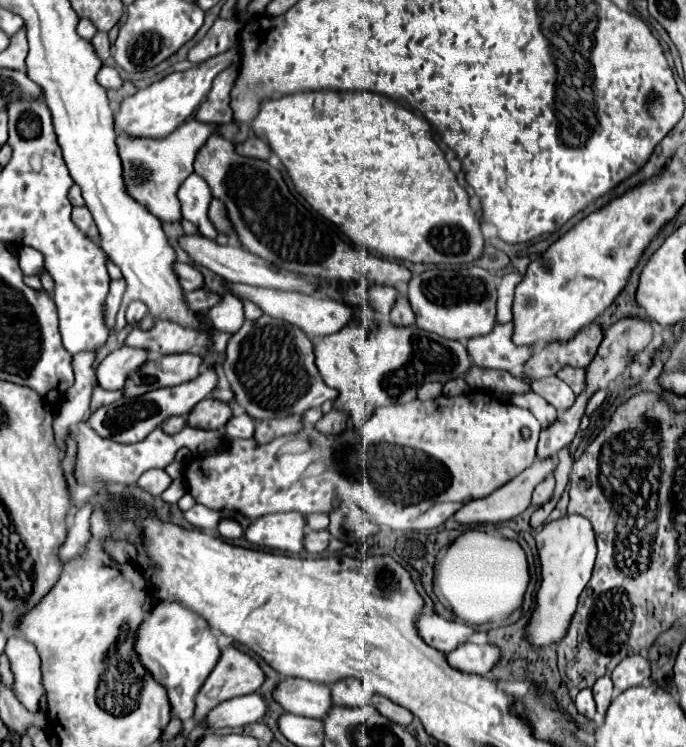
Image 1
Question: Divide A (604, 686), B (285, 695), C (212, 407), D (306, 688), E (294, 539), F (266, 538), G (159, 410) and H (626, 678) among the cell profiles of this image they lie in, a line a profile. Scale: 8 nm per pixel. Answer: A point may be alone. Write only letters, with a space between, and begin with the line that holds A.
A
B D
C
E F
G
H

